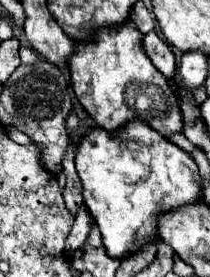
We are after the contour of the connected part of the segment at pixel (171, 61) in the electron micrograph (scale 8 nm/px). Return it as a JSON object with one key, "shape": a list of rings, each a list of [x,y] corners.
{"shape":[[[146,33],[142,39],[142,47],[146,51],[146,55],[152,59],[154,67],[164,75],[164,77],[172,77],[174,67],[176,67],[176,59],[172,49],[156,35],[156,33]]]}

